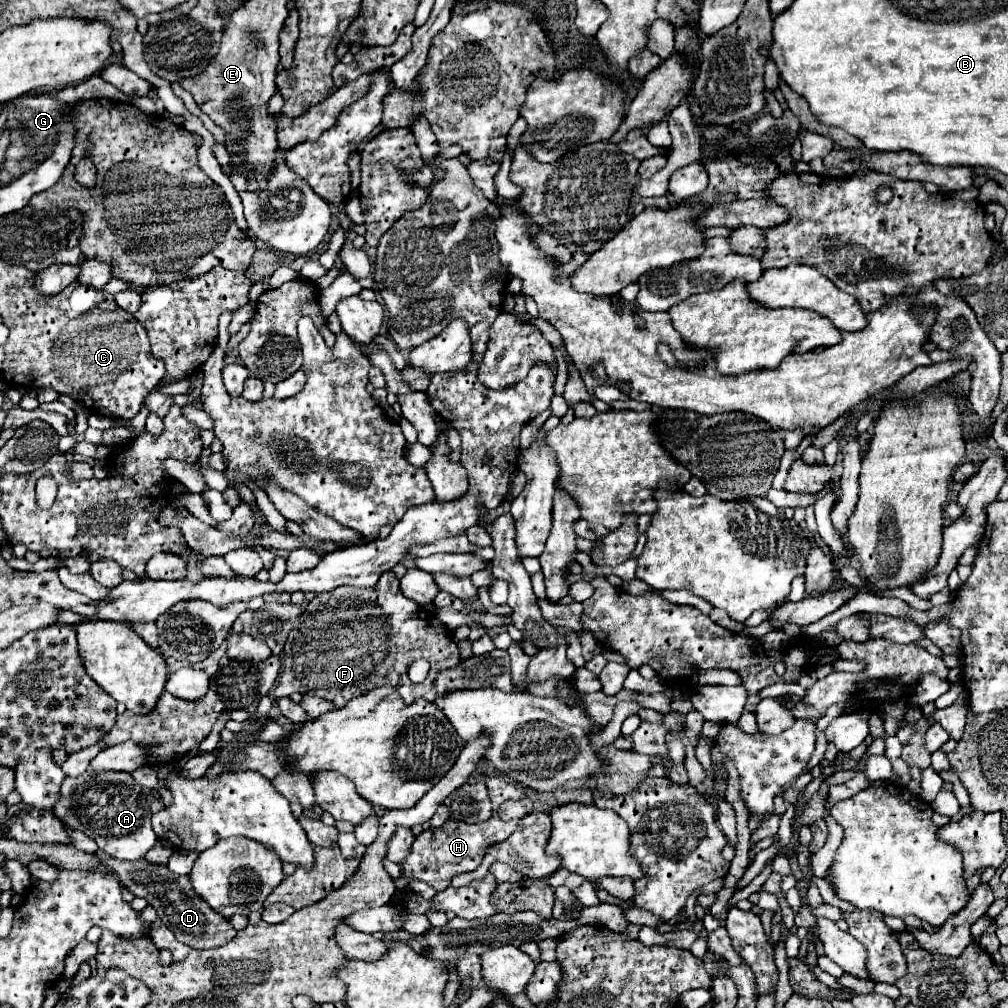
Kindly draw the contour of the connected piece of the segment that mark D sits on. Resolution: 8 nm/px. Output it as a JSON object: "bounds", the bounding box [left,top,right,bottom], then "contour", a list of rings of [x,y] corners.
{"bounds":[104,859,236,949],"contour":[[[104,859],[106,867],[114,871],[124,887],[128,887],[136,897],[144,897],[156,911],[160,921],[176,935],[178,941],[194,947],[194,949],[214,949],[228,943],[236,929],[216,911],[212,911],[192,889],[188,875],[174,875],[164,865],[152,865],[146,859],[140,861],[118,861],[118,859]]]}

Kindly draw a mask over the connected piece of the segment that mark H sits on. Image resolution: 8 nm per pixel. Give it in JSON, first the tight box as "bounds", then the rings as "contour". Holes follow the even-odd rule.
{"bounds":[402,813,516,891],"contour":[[[492,813],[492,817],[488,821],[478,823],[478,825],[470,825],[470,823],[460,823],[460,821],[448,819],[442,827],[426,829],[414,839],[412,853],[402,861],[404,877],[406,879],[410,879],[410,877],[422,879],[430,887],[434,887],[436,891],[444,891],[454,875],[464,873],[464,871],[474,871],[482,863],[482,857],[484,857],[486,849],[490,845],[494,845],[494,843],[500,843],[500,841],[508,839],[508,835],[514,829],[516,829],[516,823],[502,821],[498,817],[498,813]],[[448,823],[452,823],[452,825],[448,827]],[[448,869],[454,875],[448,875]]]}

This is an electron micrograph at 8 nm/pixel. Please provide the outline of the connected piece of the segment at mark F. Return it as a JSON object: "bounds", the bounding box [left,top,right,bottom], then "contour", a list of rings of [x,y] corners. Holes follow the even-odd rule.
{"bounds":[274,571,460,707],"contour":[[[388,571],[372,589],[356,589],[354,593],[316,595],[298,619],[298,625],[288,633],[282,659],[284,669],[274,689],[274,695],[292,695],[298,691],[302,695],[318,695],[330,699],[336,707],[344,707],[352,697],[364,695],[366,691],[382,685],[396,687],[404,703],[414,703],[416,699],[434,701],[436,691],[432,689],[432,681],[436,677],[436,671],[458,665],[460,649],[452,641],[452,635],[446,629],[446,625],[436,617],[436,613],[430,613],[412,603],[408,597],[404,597],[404,593],[400,591],[400,579],[392,571]],[[416,659],[426,659],[430,663],[430,675],[424,683],[412,683],[408,679],[408,667]]]}

